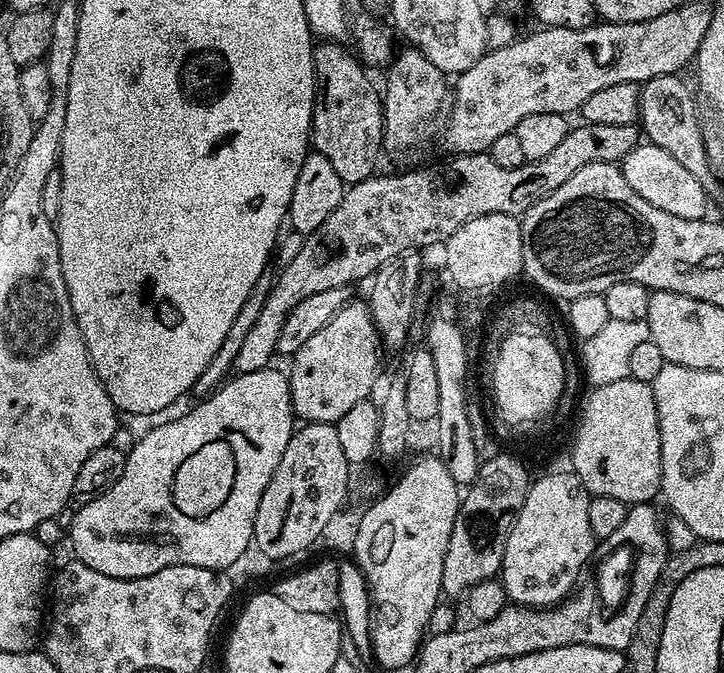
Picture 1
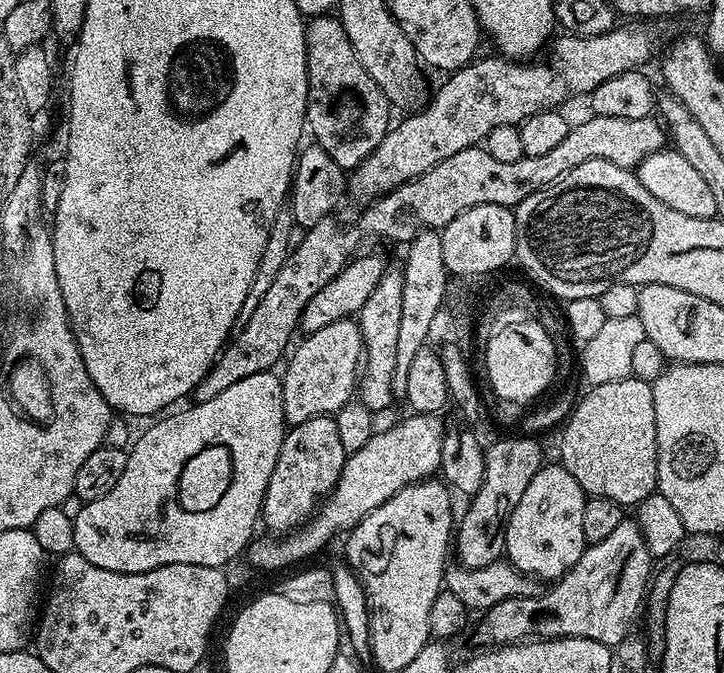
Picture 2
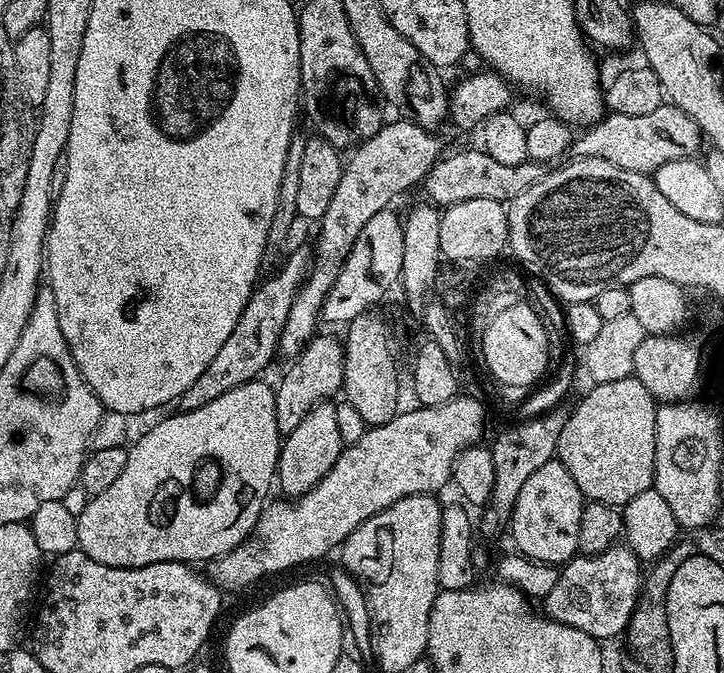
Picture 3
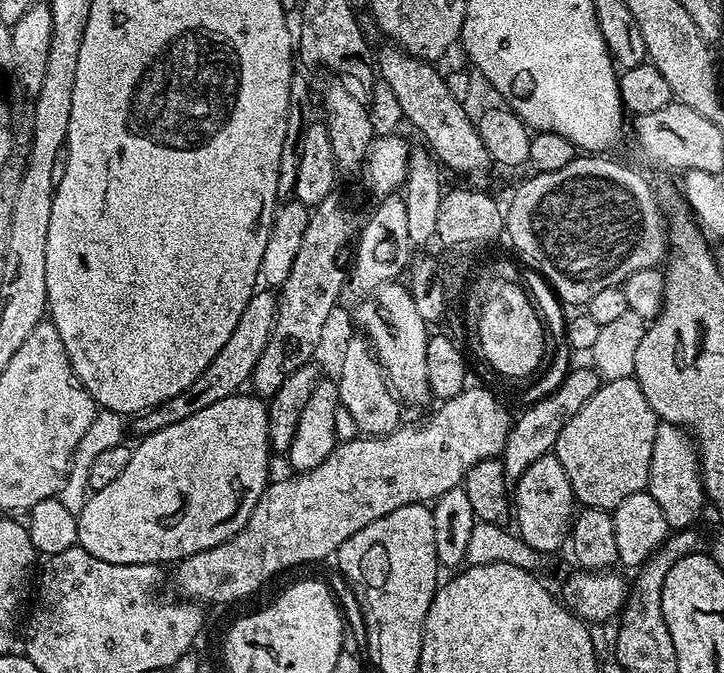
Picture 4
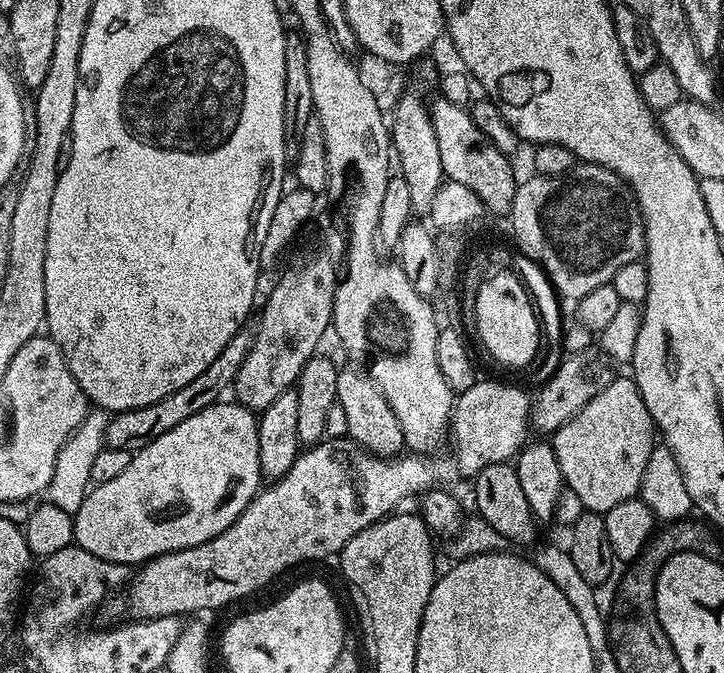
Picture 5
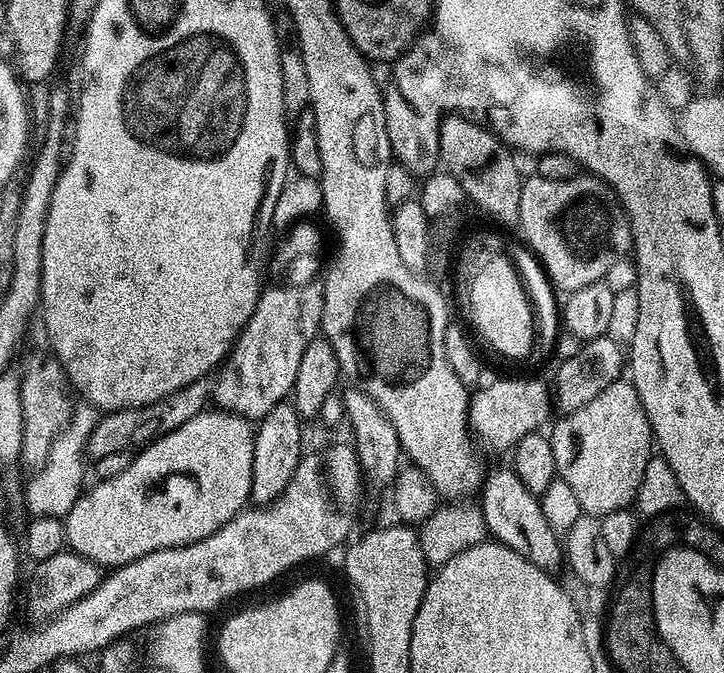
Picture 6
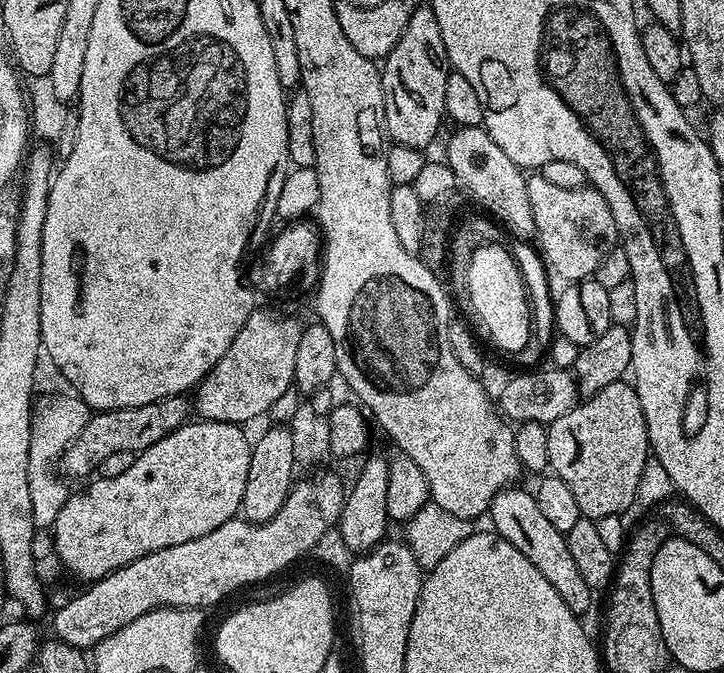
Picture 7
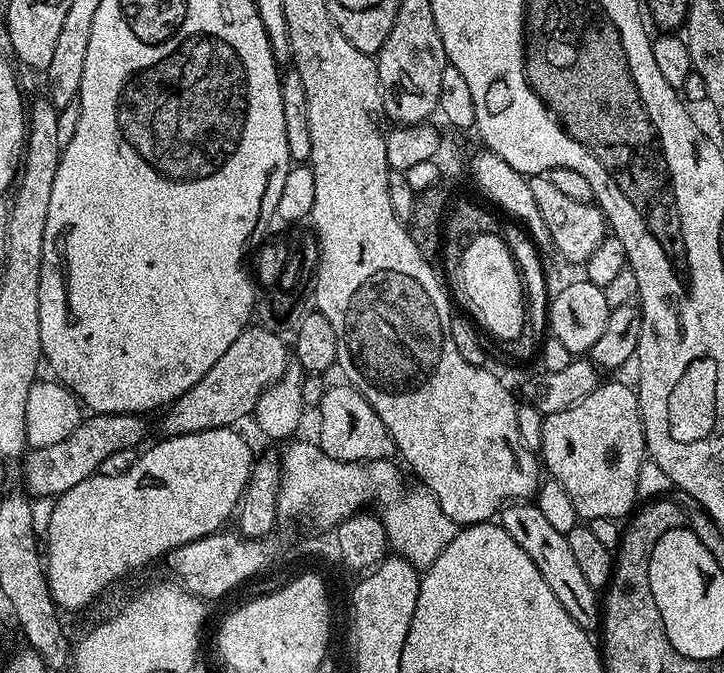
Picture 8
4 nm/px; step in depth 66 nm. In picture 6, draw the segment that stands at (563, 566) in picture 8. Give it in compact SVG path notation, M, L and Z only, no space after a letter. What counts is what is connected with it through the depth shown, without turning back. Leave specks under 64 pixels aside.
M511 467L496 468L487 473L486 479L478 493L478 507L486 518L488 535L498 544L504 544L510 550L522 554L534 566L553 570L565 563L564 545L561 537L556 536L548 516L544 513L541 497L526 490L522 478Z

